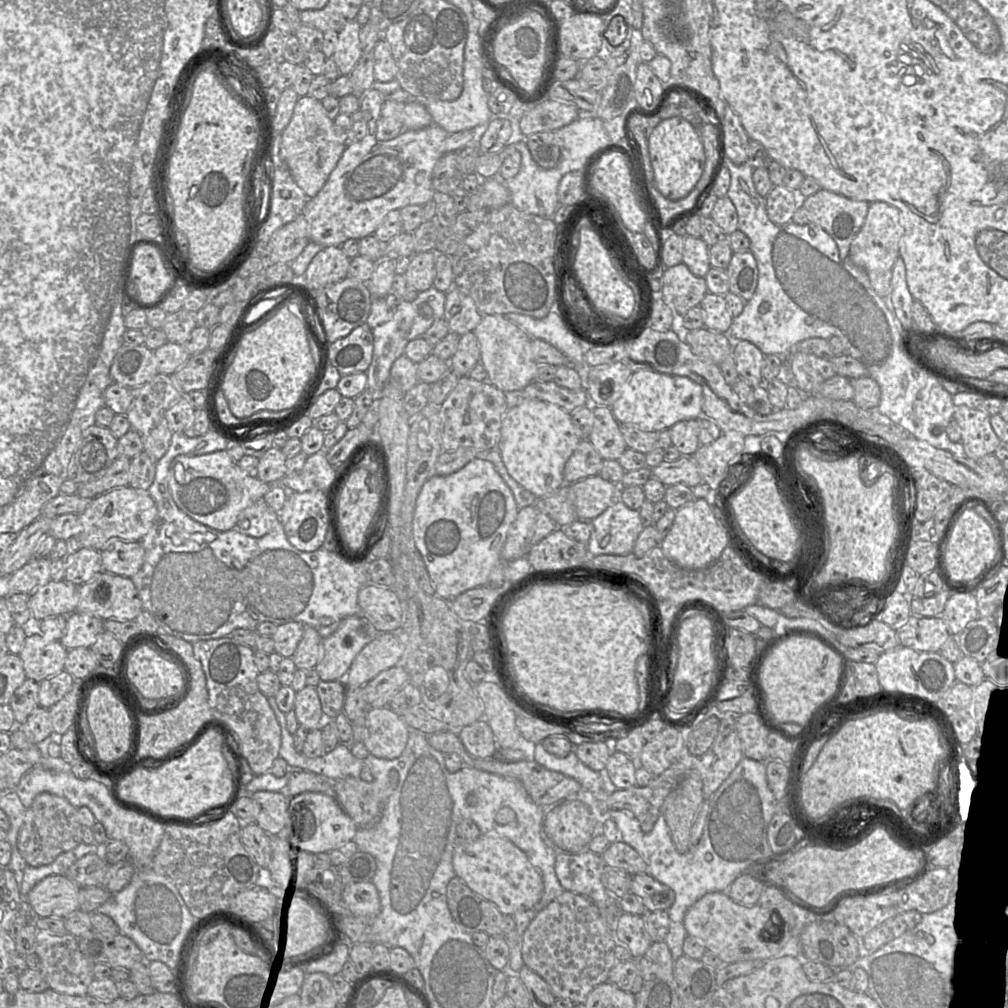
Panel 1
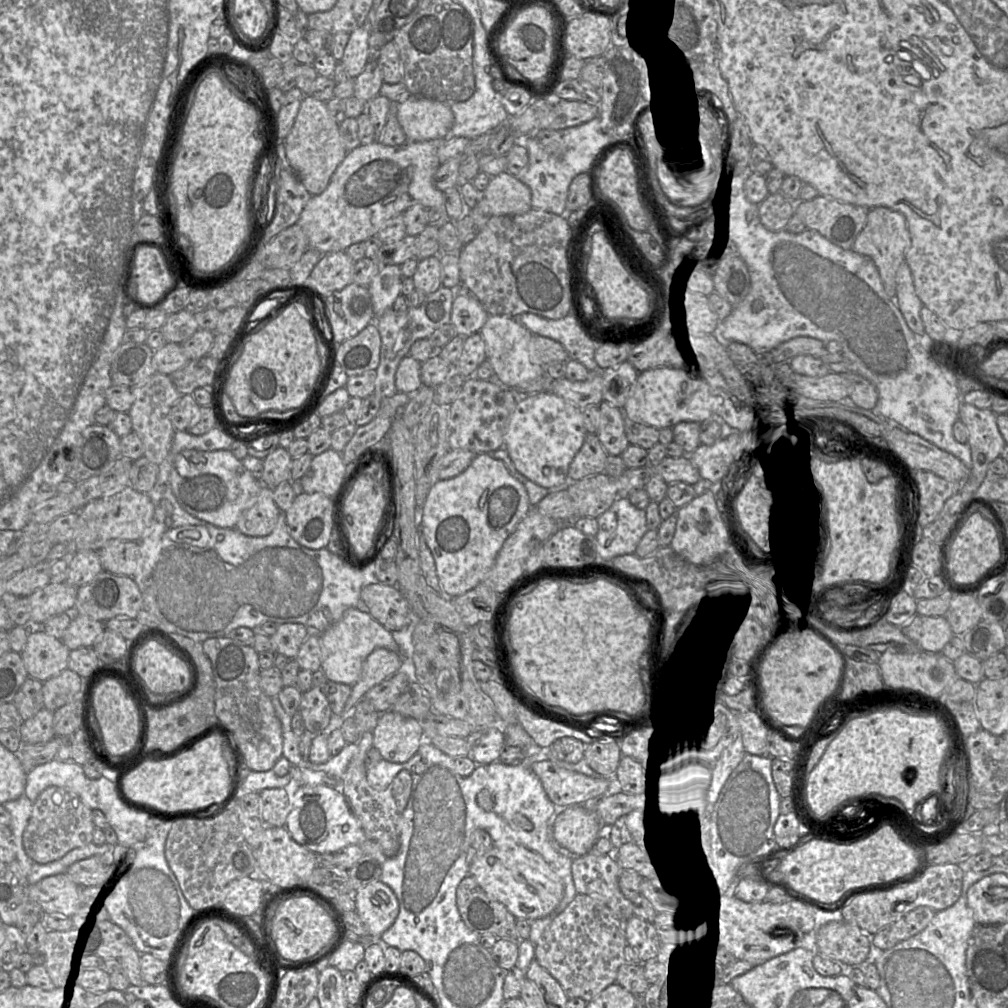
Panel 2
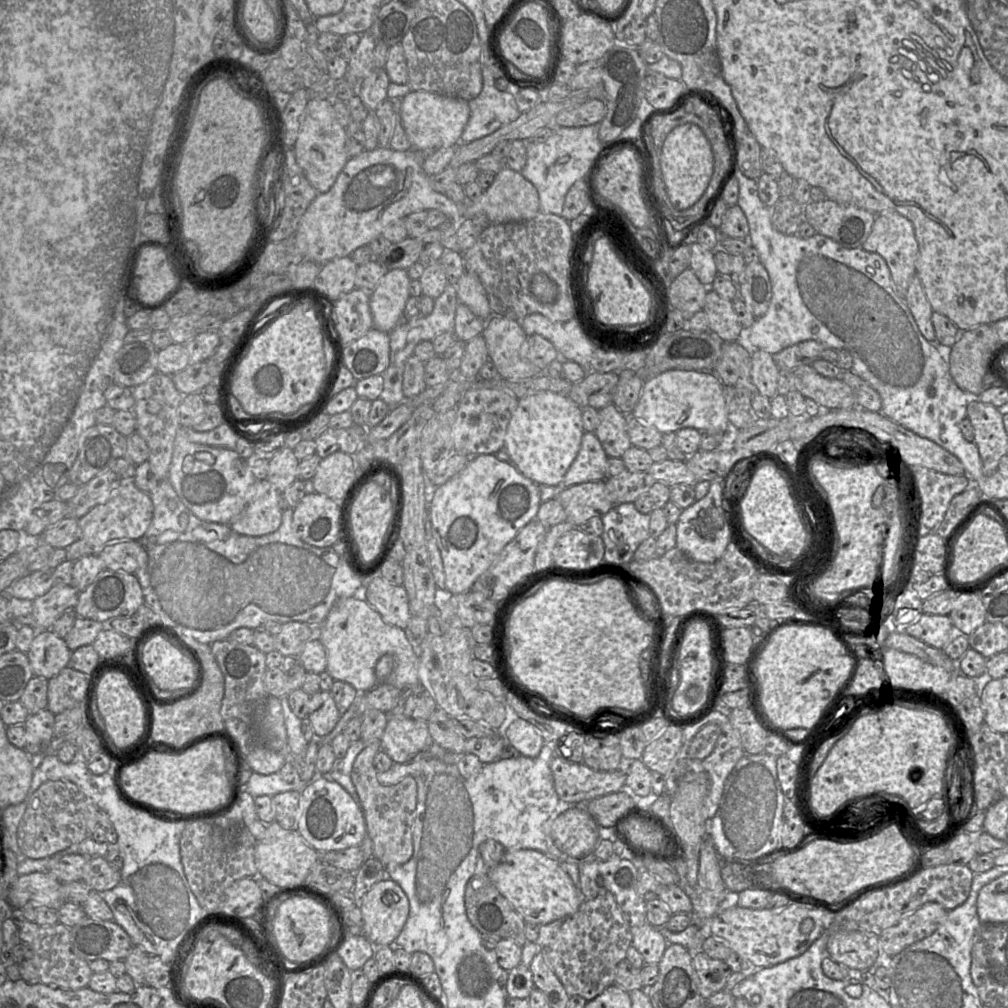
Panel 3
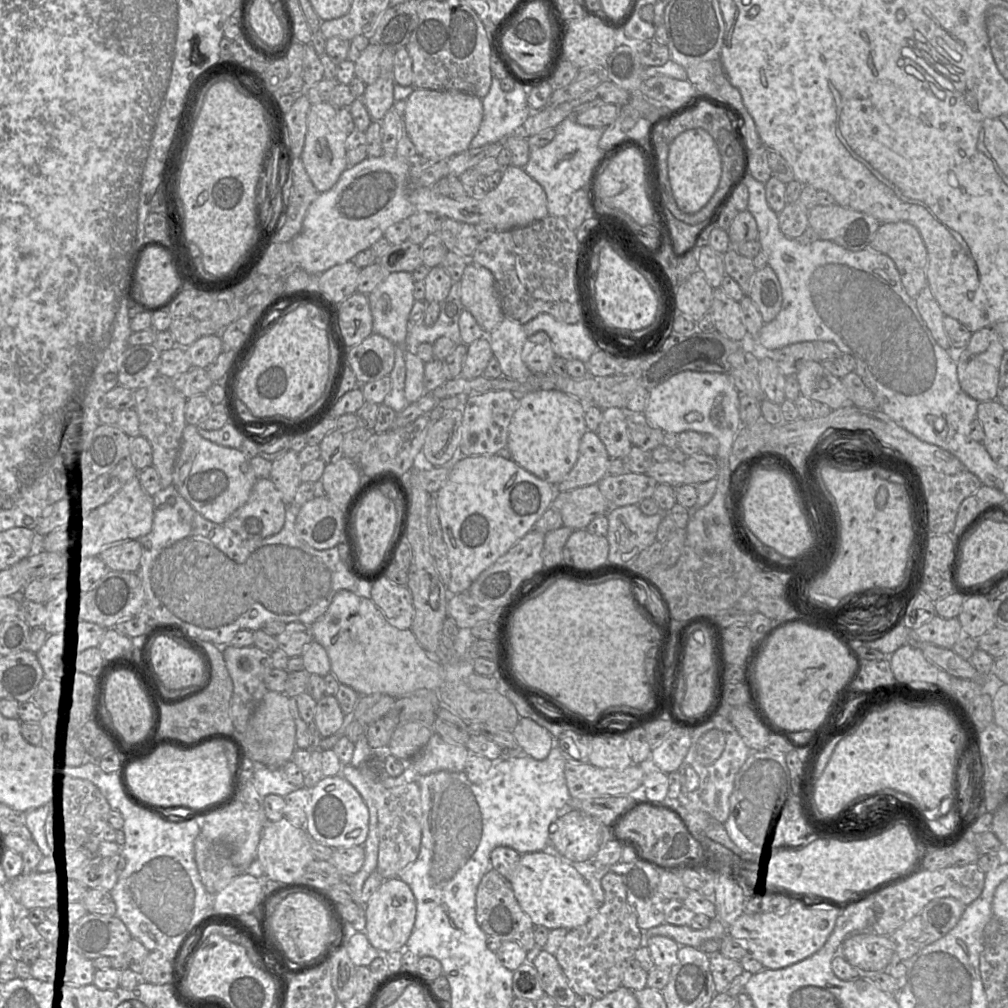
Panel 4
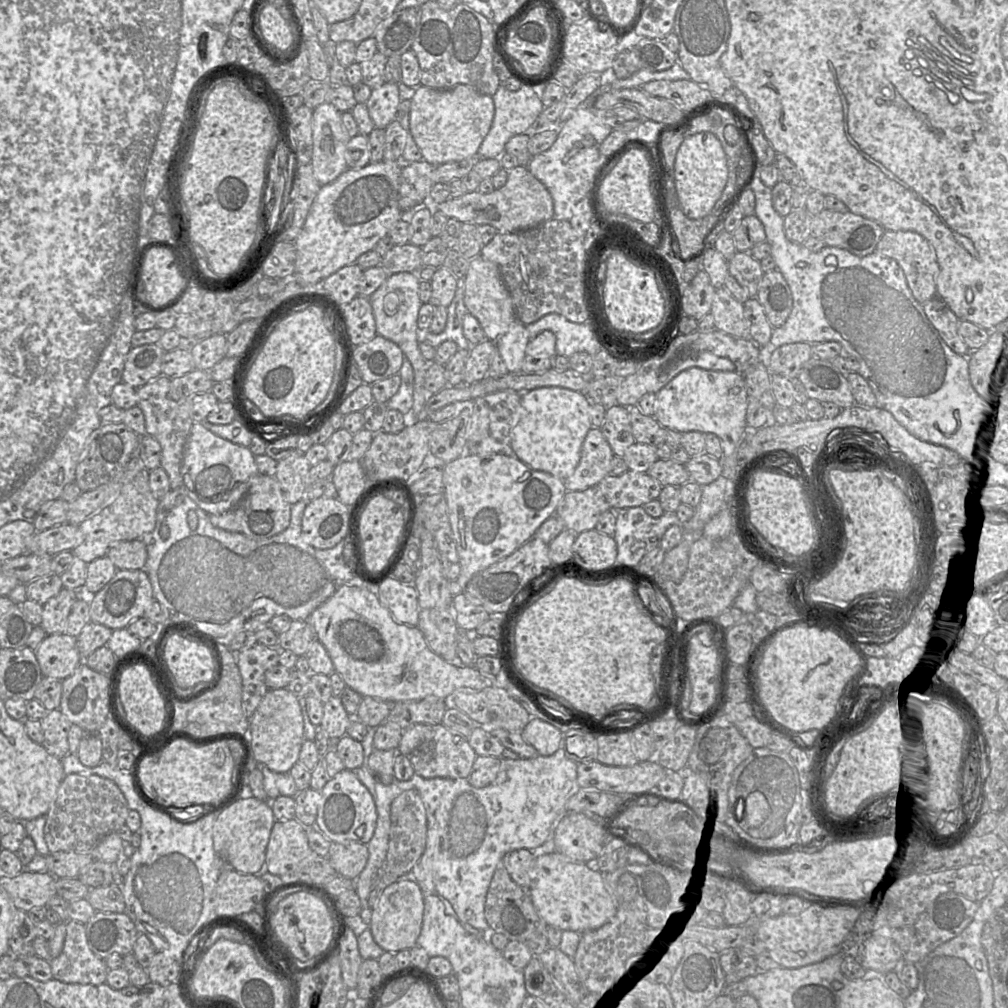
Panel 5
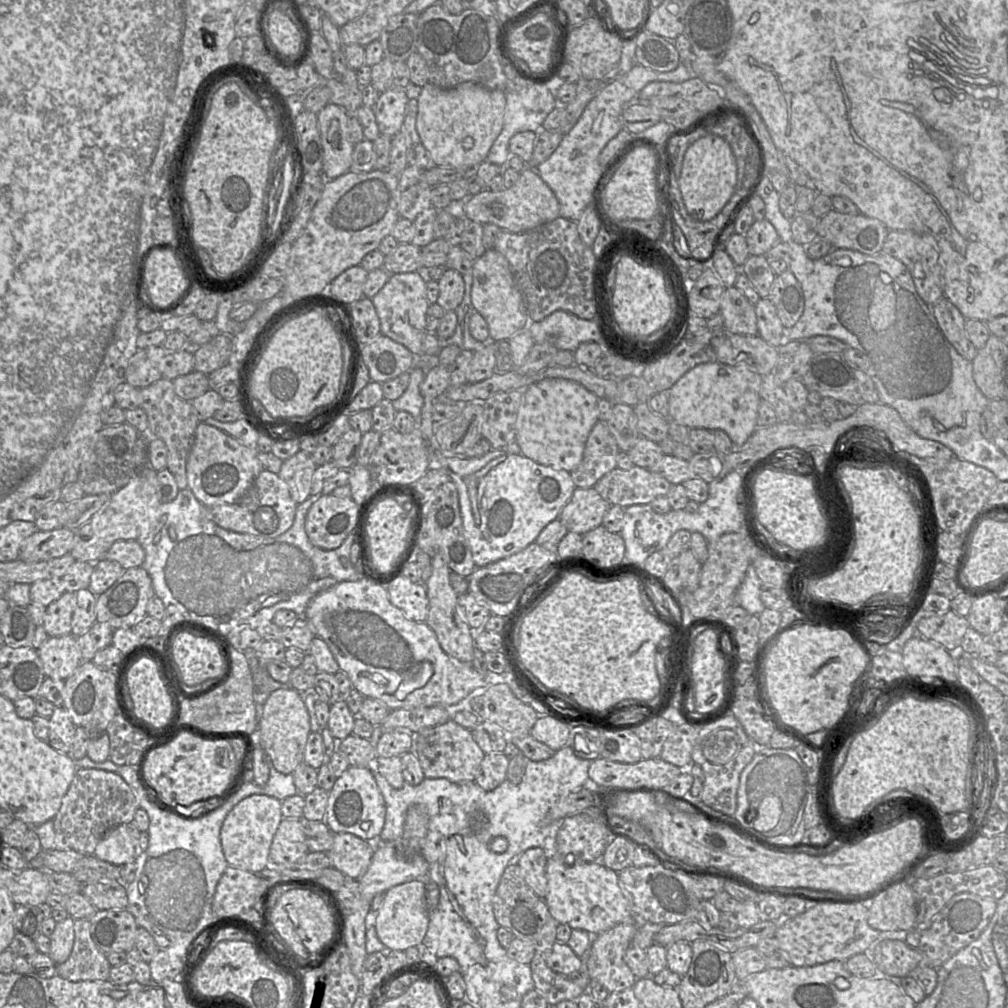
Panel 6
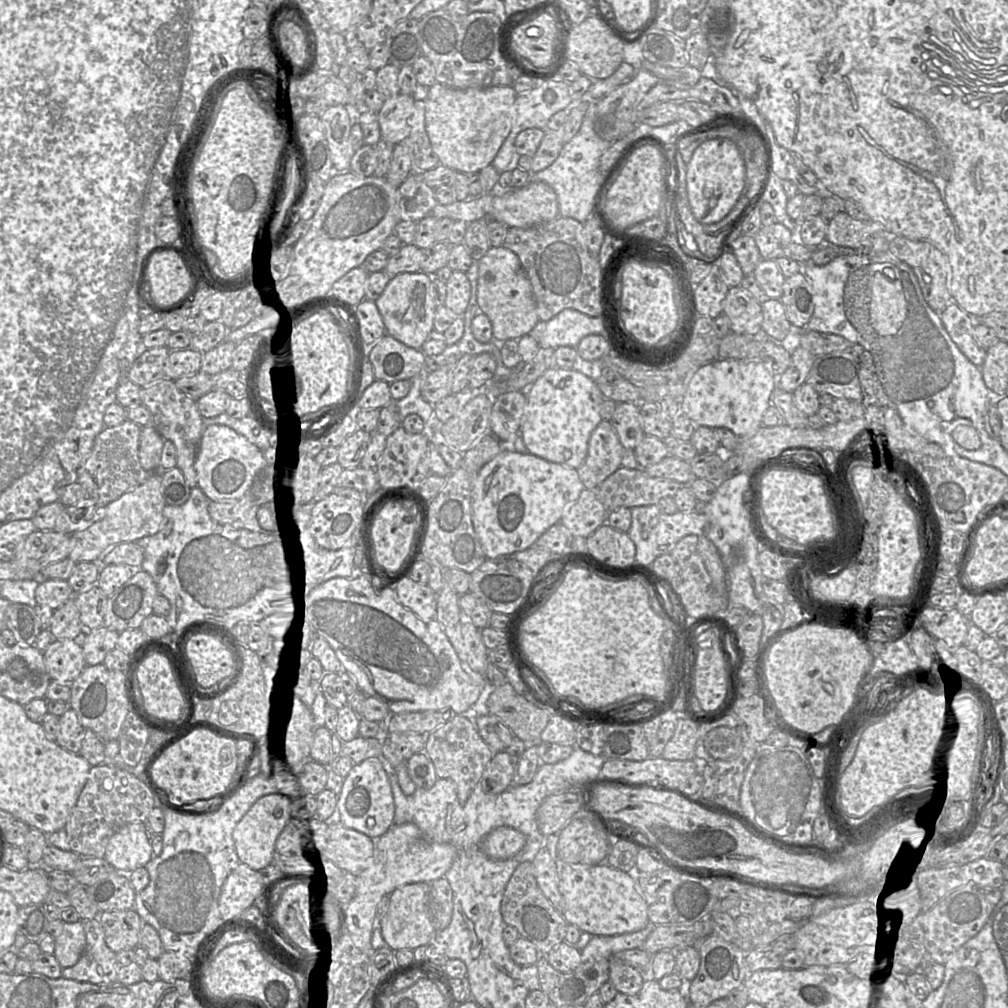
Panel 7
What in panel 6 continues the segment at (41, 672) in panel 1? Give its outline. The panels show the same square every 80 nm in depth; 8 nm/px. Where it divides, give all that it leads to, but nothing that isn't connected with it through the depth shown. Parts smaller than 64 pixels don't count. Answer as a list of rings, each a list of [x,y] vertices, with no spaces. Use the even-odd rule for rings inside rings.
[[[72,633],[49,637],[37,653],[45,676],[52,680],[67,680],[83,662],[78,637]]]

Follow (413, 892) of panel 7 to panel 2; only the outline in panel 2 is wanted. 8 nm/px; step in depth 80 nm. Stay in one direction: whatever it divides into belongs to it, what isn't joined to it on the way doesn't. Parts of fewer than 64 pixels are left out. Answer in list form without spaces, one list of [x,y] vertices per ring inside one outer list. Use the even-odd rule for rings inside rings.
[[[376,881],[362,887],[353,896],[356,912],[365,924],[369,937],[372,940],[380,940],[399,913],[399,904],[394,892],[385,883]]]

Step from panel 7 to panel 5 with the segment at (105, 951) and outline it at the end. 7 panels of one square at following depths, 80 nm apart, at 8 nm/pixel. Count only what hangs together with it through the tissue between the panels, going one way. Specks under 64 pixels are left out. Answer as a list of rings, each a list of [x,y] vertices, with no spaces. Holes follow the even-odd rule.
[[[66,922],[66,935],[60,954],[49,961],[54,979],[64,983],[101,985],[106,983],[105,959],[95,955],[86,937],[85,924]]]

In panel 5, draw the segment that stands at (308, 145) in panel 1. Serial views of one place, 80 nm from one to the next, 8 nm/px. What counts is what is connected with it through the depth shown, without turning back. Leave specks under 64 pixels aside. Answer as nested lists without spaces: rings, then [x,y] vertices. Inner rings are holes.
[[[329,102],[312,111],[313,152],[310,165],[321,186],[331,183],[348,169],[346,147],[351,138],[342,125],[341,113]]]

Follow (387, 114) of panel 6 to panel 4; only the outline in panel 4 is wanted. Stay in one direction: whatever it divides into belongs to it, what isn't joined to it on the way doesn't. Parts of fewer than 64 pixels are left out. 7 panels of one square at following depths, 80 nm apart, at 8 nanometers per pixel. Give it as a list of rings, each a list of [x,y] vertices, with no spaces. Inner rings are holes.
[[[379,77],[374,83],[366,86],[365,92],[361,98],[356,98],[356,99],[362,99],[362,101],[365,104],[365,107],[368,111],[368,114],[373,121],[380,122],[383,119],[383,117],[385,116],[385,114],[387,113],[387,111],[392,108],[392,106],[395,102],[394,95],[393,95],[394,84],[395,84],[395,82],[393,81],[393,79]]]

